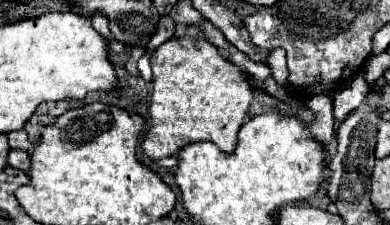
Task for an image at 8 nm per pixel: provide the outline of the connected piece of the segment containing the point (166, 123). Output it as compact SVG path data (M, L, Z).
M182 36L164 42L150 58L154 92L150 102L150 130L142 142L144 154L160 160L178 154L190 142L214 142L222 152L236 150L238 130L254 100L248 76L226 60L220 50L202 36Z

